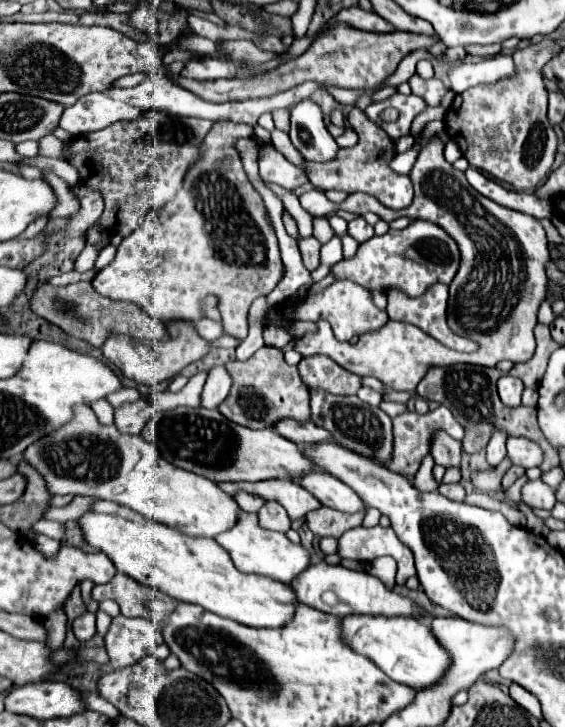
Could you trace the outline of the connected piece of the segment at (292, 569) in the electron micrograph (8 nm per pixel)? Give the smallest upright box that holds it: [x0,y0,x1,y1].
[215,510,309,584]

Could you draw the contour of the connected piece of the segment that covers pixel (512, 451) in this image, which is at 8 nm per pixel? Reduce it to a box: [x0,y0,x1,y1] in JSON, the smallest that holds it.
[507,438,543,468]

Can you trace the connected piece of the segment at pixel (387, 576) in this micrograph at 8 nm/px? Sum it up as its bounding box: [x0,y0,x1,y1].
[367,556,395,588]

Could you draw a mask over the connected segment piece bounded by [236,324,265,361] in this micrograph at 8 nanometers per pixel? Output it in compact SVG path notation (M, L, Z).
M251 326L249 328L249 336L241 342L241 346L236 348L236 358L238 360L246 360L250 356L253 356L259 348L263 348L265 342L263 342L263 326Z

